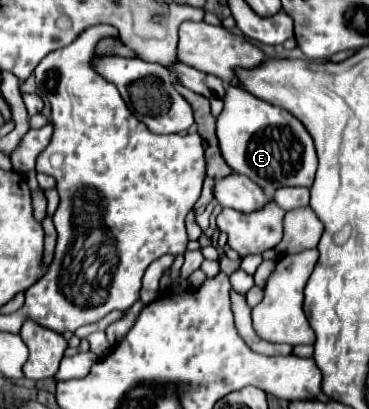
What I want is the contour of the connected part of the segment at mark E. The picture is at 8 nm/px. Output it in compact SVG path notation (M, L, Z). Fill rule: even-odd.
M229 87L223 103L223 111L217 117L217 139L223 159L235 173L247 175L267 195L285 185L311 187L309 181L315 177L317 155L311 135L297 117L239 87Z

